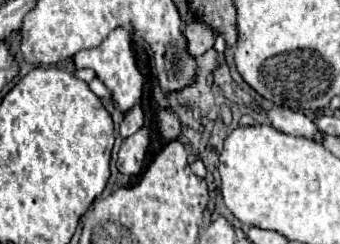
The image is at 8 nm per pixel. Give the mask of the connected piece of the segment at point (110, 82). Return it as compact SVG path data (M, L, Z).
M114 29L106 41L94 49L84 49L78 51L72 57L76 69L94 69L96 77L108 87L108 91L112 93L112 103L120 113L130 111L140 101L142 95L142 85L144 85L144 77L140 75L138 67L136 67L136 59L134 59L134 51L132 51L132 39L124 29Z

